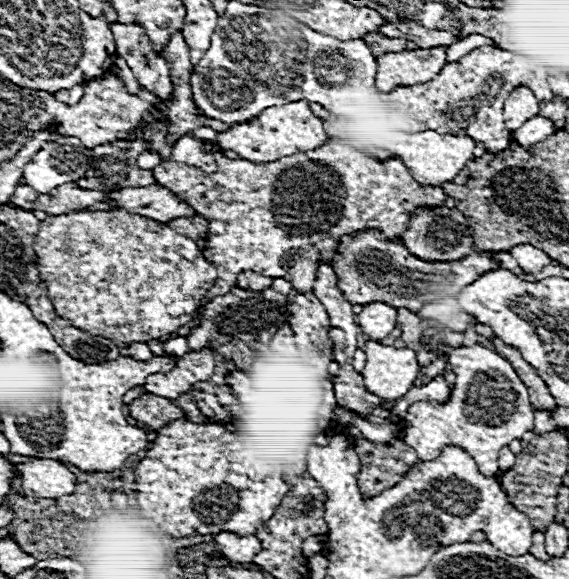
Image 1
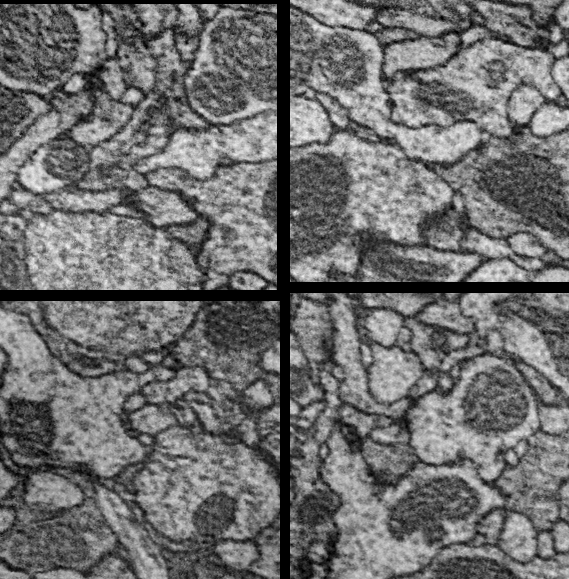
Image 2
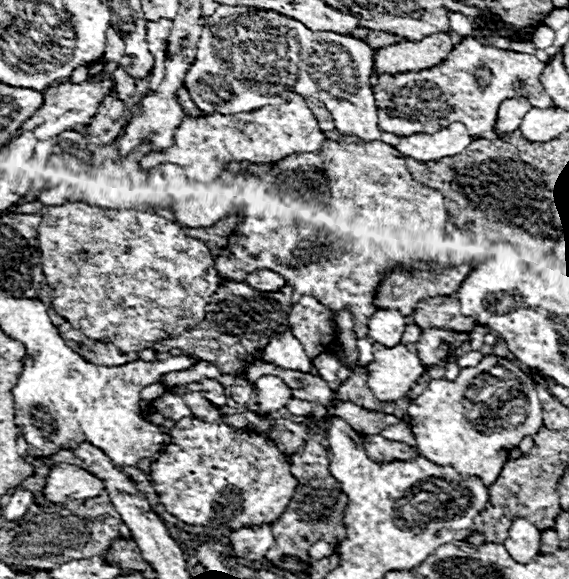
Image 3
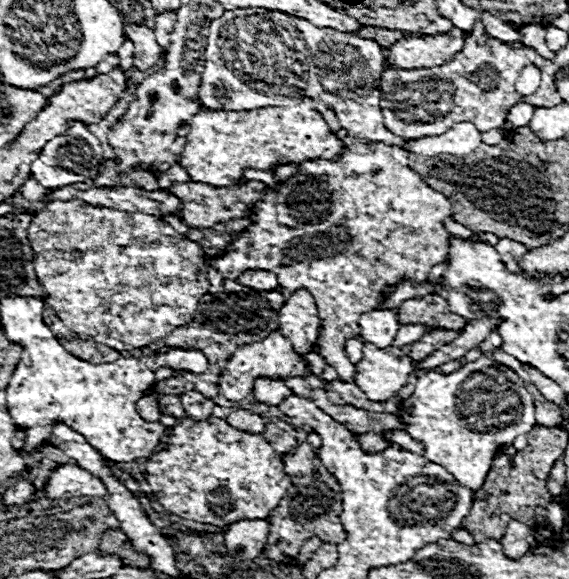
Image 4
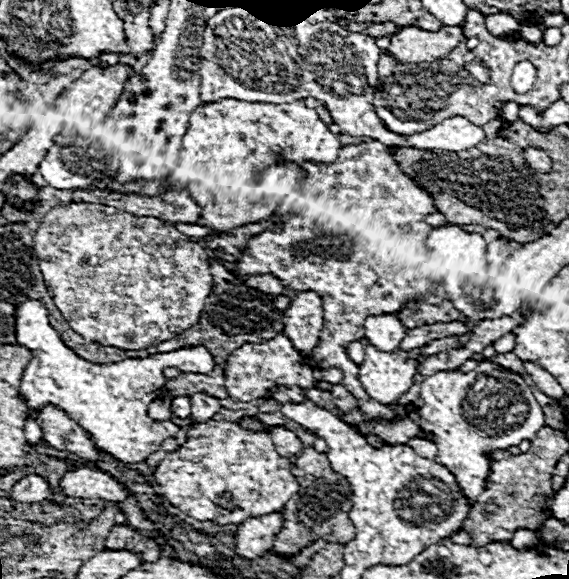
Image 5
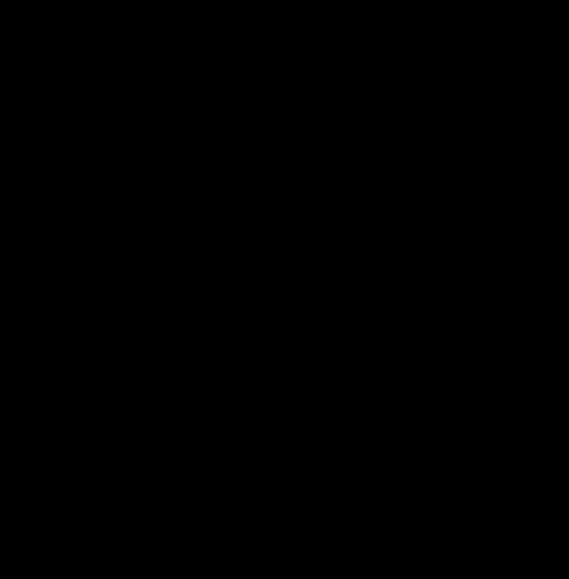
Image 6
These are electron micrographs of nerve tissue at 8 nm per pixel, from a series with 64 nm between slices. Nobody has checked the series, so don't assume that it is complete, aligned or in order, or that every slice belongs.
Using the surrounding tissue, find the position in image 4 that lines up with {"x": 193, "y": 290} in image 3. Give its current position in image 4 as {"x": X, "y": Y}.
{"x": 185, "y": 289}

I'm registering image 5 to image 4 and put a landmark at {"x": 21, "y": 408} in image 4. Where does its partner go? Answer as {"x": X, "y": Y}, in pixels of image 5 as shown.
{"x": 27, "y": 410}

